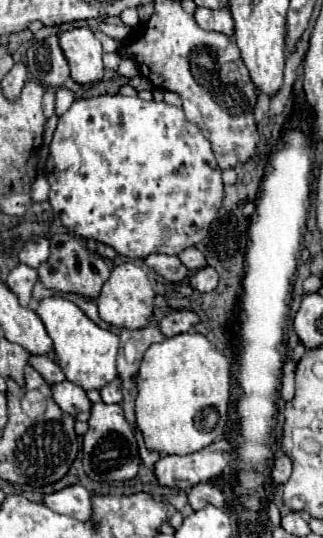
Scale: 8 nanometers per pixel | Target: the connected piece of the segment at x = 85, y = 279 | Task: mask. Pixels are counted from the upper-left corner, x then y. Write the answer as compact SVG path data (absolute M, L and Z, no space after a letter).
M57 234L51 238L51 254L39 266L39 280L47 290L59 294L79 294L83 298L95 300L101 292L101 286L109 280L111 268L99 254L93 254L85 248L85 244L73 234Z

